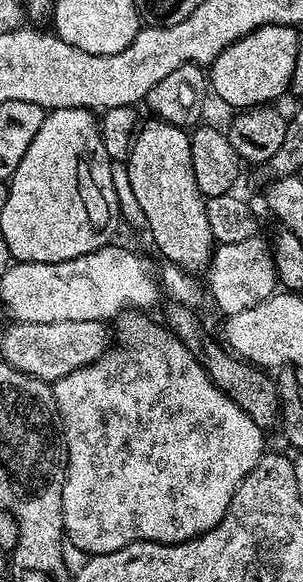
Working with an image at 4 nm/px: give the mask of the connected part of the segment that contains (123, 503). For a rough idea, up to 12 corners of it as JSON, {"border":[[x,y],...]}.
{"border":[[159,320],[52,385],[67,540],[208,532],[265,430]]}

